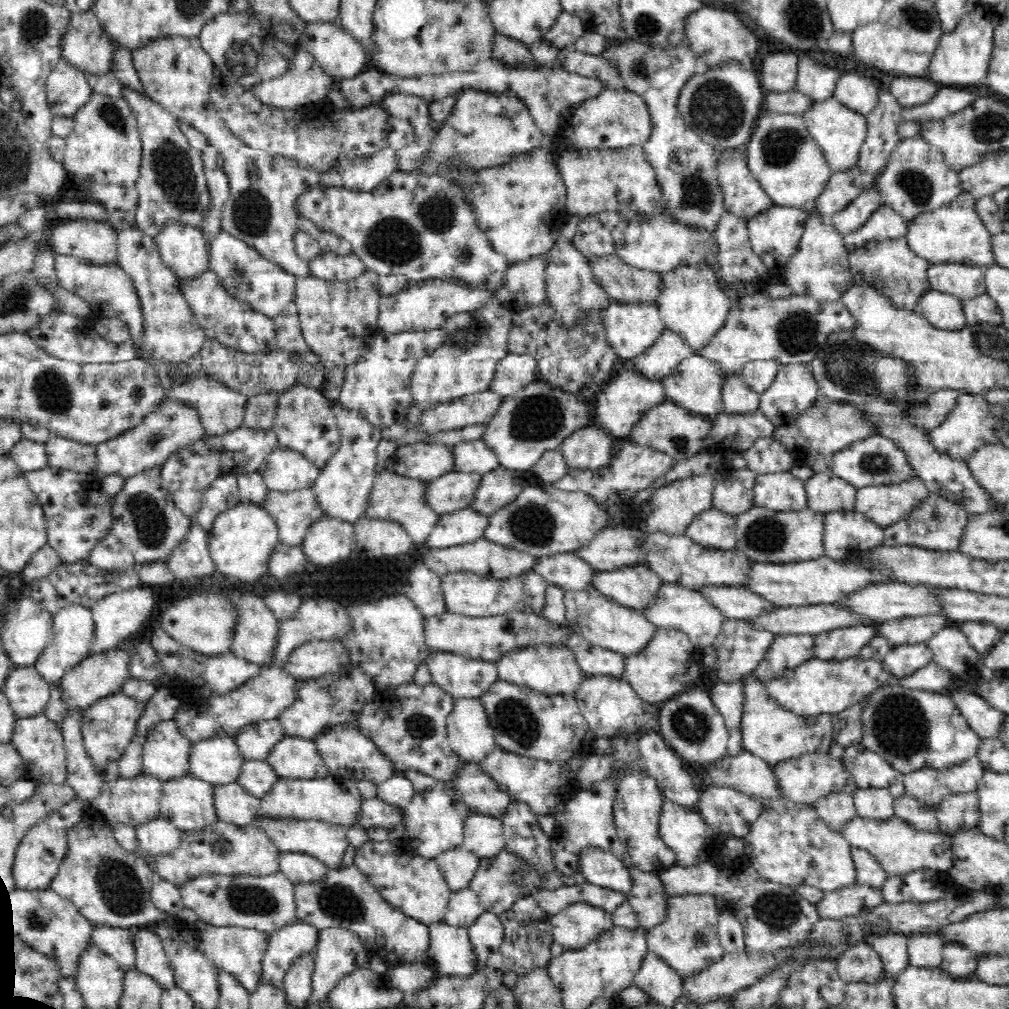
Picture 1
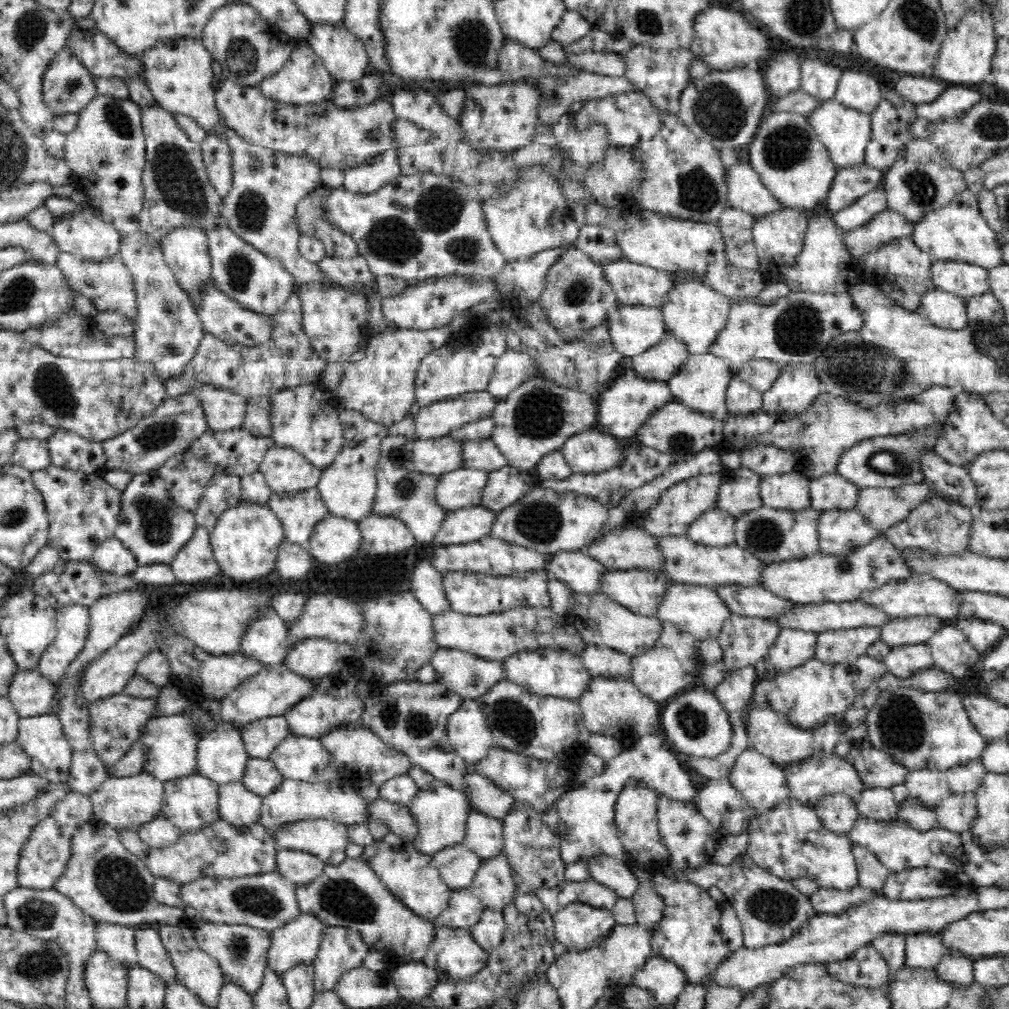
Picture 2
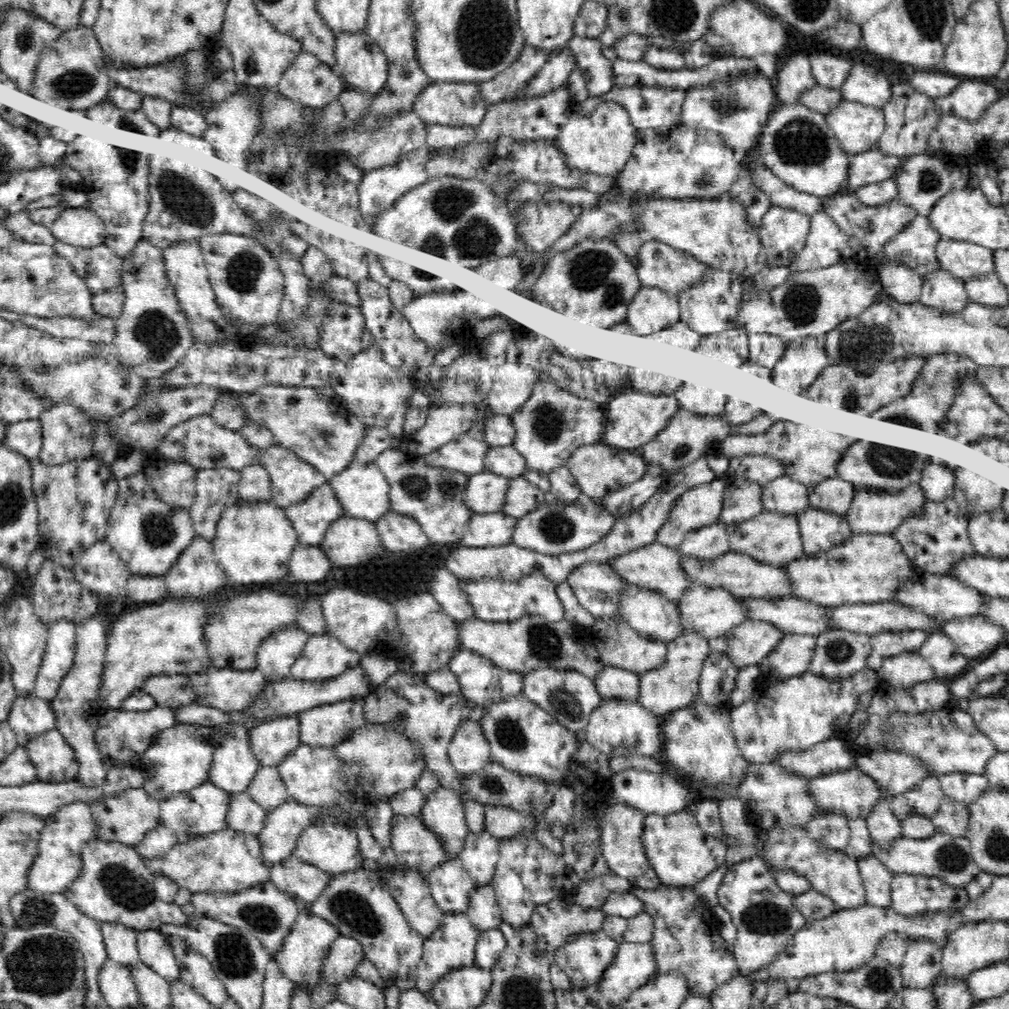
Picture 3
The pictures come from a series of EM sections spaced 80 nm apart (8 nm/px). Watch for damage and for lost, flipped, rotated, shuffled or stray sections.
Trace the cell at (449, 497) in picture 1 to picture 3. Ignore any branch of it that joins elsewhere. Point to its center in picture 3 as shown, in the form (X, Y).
(486, 492)

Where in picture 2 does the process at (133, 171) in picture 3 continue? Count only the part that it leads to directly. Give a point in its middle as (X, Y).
(108, 151)

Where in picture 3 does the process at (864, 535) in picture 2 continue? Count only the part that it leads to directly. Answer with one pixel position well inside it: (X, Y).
(821, 532)

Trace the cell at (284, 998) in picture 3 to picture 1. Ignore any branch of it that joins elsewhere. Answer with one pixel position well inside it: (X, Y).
(268, 1004)

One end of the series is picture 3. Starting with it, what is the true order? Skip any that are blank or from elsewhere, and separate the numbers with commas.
3, 2, 1

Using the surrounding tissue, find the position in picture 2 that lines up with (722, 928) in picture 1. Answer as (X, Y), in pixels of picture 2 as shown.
(722, 928)

